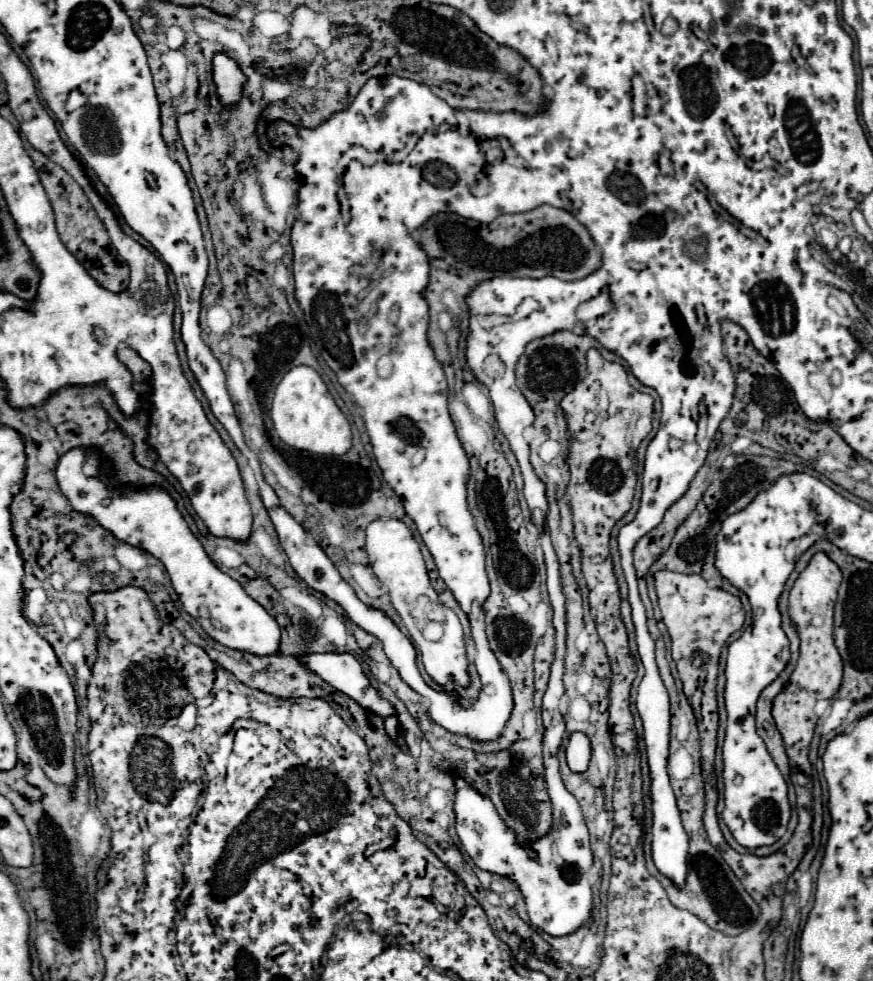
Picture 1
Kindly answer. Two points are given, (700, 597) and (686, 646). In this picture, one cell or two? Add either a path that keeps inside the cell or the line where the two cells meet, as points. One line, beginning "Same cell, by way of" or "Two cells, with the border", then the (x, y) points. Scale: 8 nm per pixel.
Same cell, by way of (688, 620)

